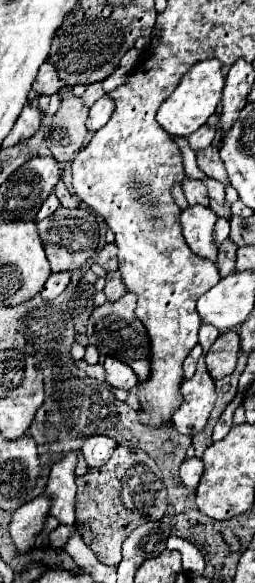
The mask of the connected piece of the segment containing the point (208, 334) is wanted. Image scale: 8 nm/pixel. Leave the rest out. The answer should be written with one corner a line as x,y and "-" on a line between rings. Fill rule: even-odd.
201,325
201,331
199,331
199,343
201,343
201,347
207,347
207,351
209,351
217,337
219,337
219,331
213,325

